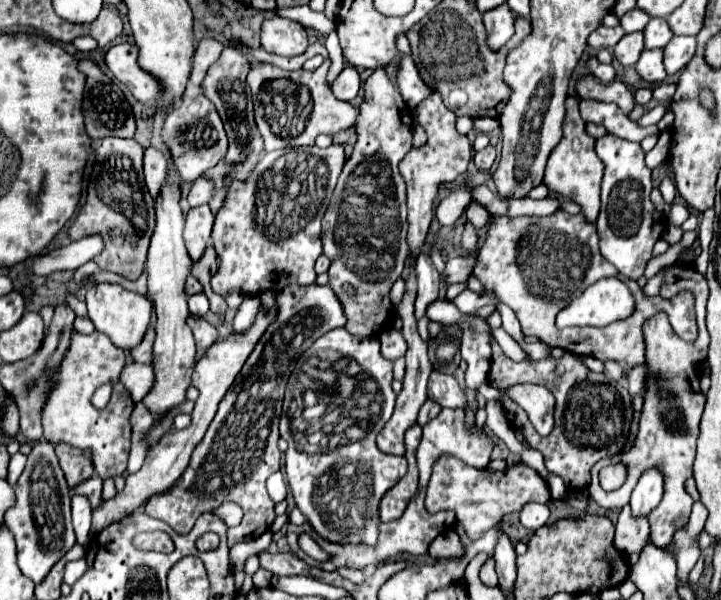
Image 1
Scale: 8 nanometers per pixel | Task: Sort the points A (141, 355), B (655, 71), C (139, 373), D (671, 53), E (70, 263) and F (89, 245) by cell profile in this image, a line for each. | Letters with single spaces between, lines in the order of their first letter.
A
B
C
D
E F

